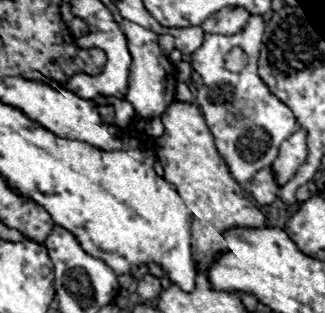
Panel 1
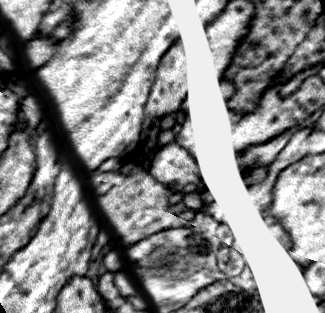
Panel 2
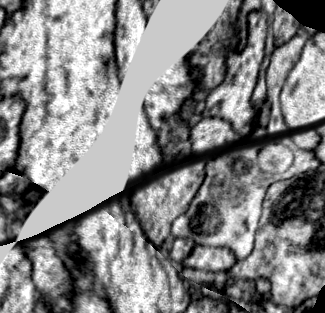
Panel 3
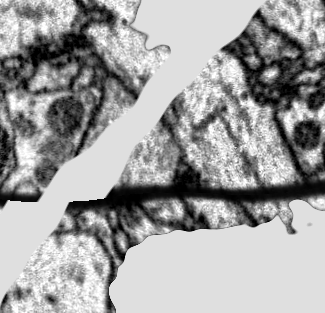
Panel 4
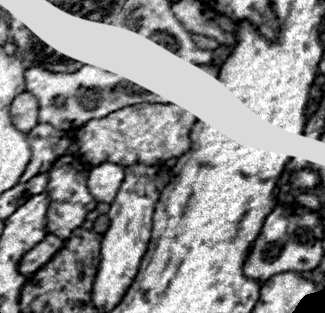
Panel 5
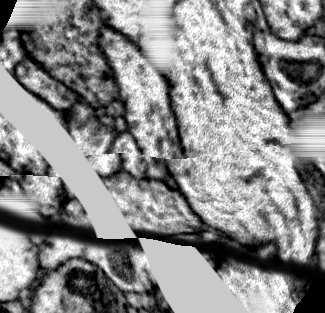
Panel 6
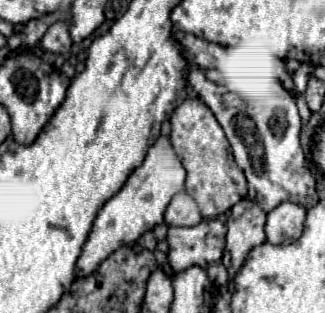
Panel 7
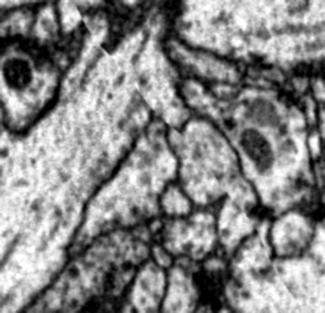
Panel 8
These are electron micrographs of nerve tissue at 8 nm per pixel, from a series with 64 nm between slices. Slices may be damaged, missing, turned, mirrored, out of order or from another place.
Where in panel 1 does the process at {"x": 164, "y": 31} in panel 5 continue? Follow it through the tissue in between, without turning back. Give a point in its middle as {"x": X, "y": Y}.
{"x": 248, "y": 124}

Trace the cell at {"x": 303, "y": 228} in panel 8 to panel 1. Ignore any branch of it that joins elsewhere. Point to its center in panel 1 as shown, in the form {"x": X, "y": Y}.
{"x": 231, "y": 19}

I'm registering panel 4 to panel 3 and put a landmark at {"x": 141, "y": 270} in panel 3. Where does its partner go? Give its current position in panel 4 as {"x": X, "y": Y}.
{"x": 136, "y": 43}

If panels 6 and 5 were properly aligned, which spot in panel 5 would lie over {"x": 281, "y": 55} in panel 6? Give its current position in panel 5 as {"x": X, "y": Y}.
{"x": 274, "y": 257}

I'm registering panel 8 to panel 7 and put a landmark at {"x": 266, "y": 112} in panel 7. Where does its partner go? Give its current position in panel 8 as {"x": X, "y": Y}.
{"x": 274, "y": 124}

